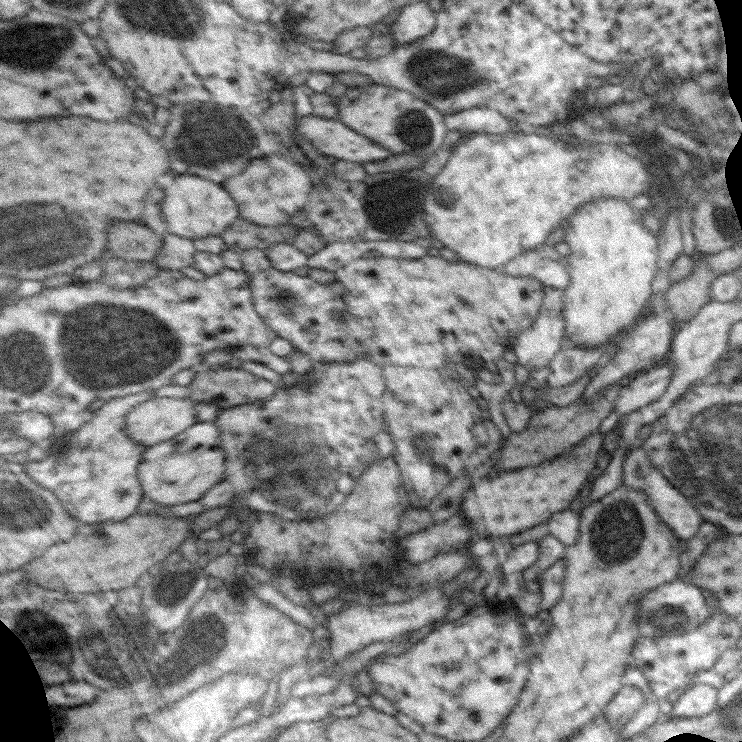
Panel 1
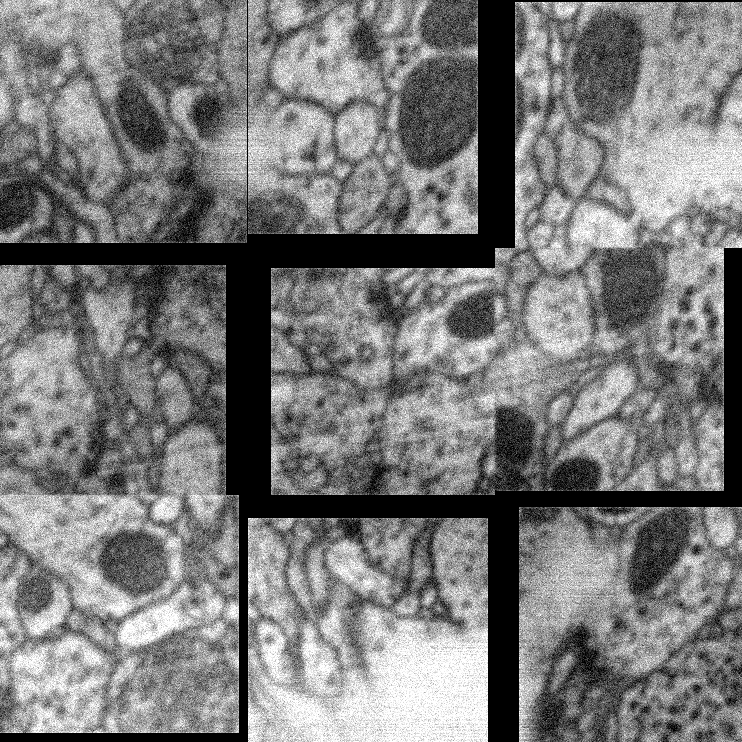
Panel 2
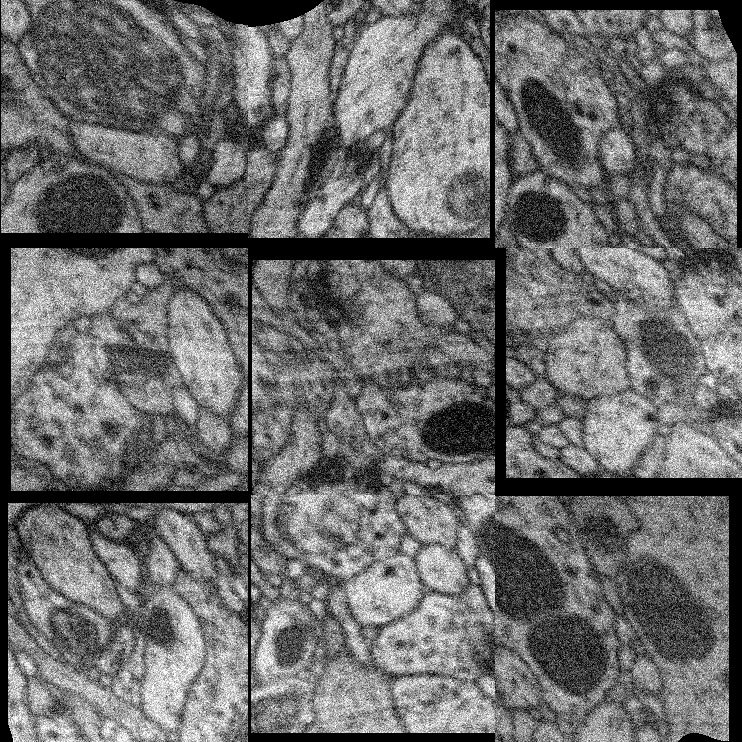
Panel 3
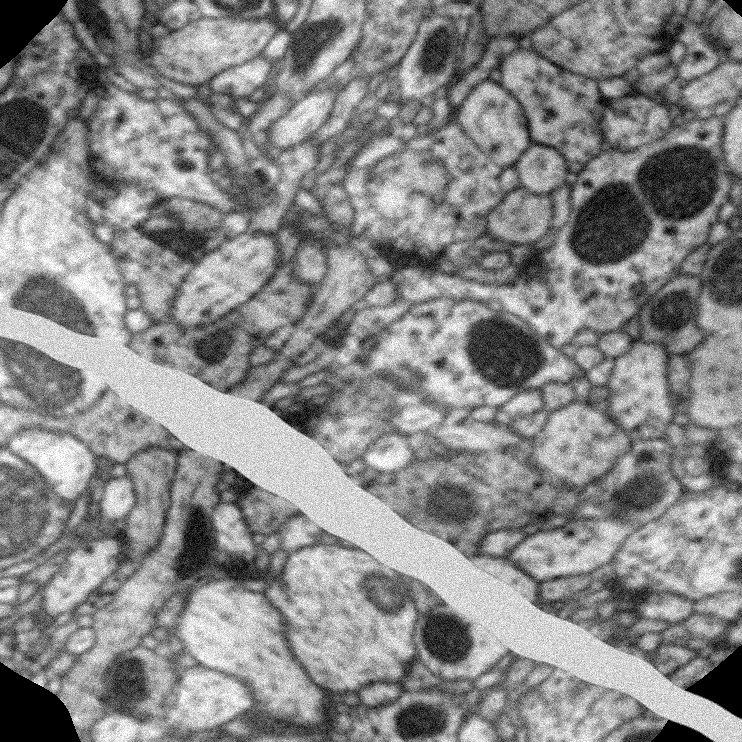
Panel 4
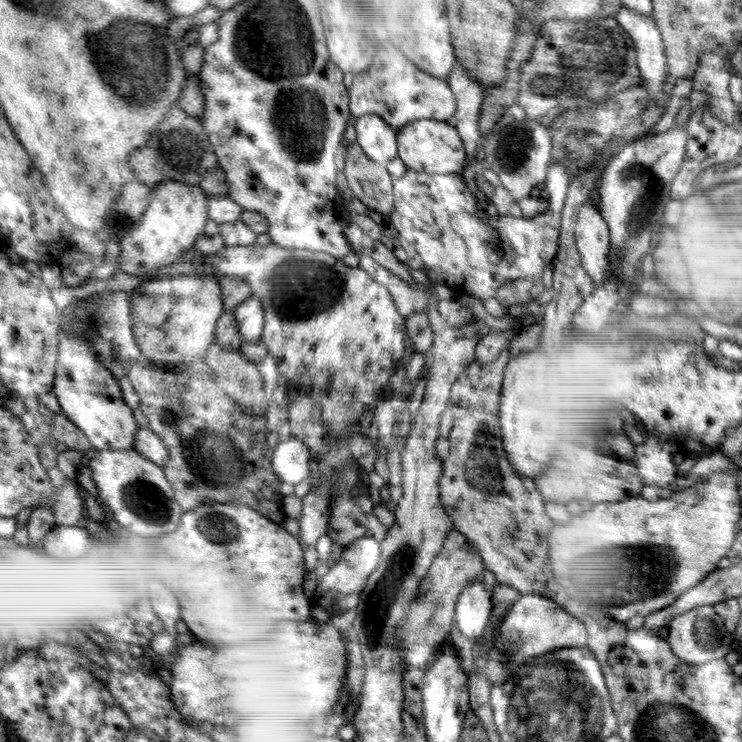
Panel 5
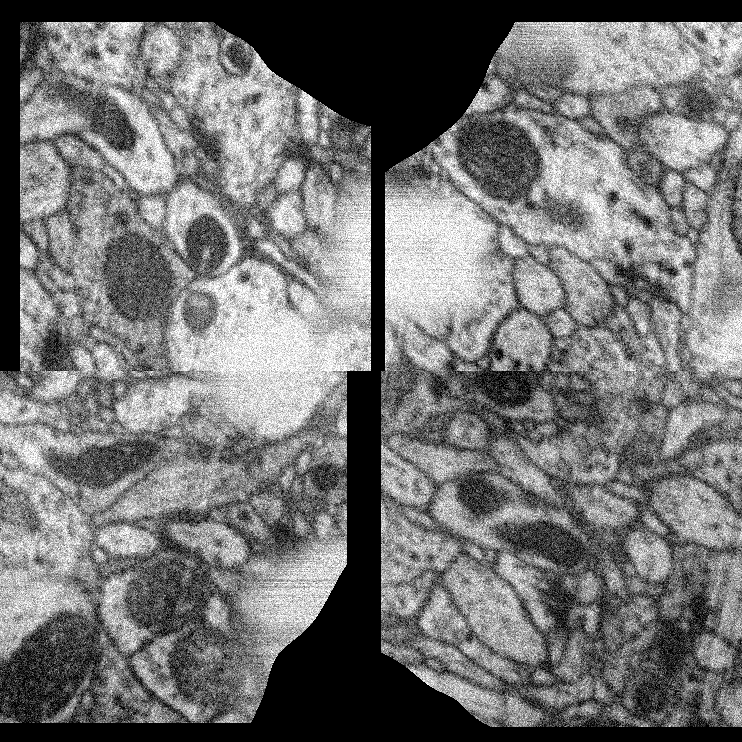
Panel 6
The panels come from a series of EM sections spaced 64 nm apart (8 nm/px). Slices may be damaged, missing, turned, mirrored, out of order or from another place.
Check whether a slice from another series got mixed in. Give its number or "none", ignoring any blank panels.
none

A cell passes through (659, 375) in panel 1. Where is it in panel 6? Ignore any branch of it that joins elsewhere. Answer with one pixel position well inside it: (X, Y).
(124, 539)

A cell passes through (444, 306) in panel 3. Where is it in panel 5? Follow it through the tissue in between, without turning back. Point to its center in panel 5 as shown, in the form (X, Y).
(291, 463)

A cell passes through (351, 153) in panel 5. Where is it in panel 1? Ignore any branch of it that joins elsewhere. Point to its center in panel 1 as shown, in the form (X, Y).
(229, 387)

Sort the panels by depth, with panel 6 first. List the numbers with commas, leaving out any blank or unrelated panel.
6, 5, 4, 3, 2, 1

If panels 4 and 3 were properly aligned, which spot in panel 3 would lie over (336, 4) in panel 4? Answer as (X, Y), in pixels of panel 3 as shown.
(169, 668)

